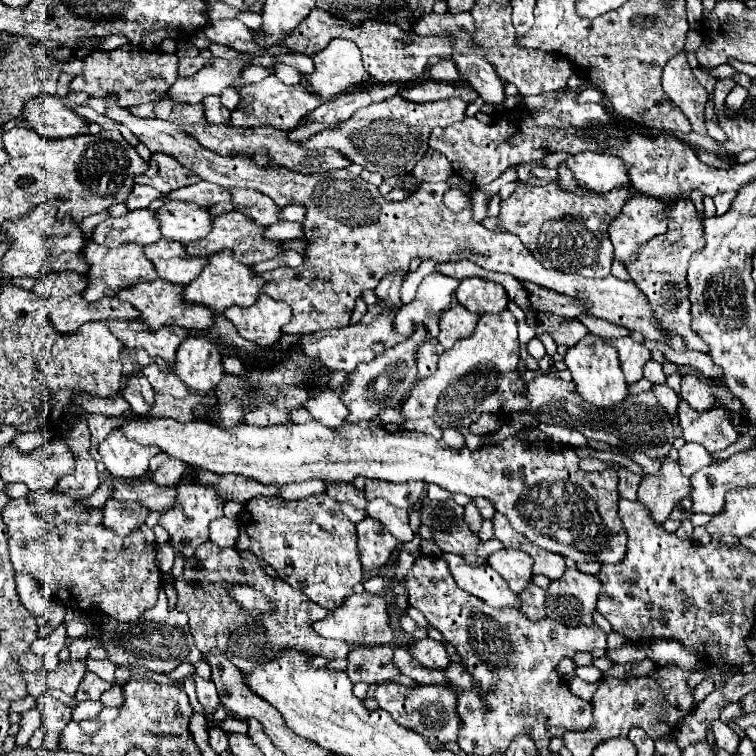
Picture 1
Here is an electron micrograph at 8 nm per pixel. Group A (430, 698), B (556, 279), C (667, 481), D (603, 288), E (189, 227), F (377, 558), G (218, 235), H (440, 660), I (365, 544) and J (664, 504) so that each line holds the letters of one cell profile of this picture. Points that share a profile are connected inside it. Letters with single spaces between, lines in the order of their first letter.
A
B D
C J
E
F I
G
H

